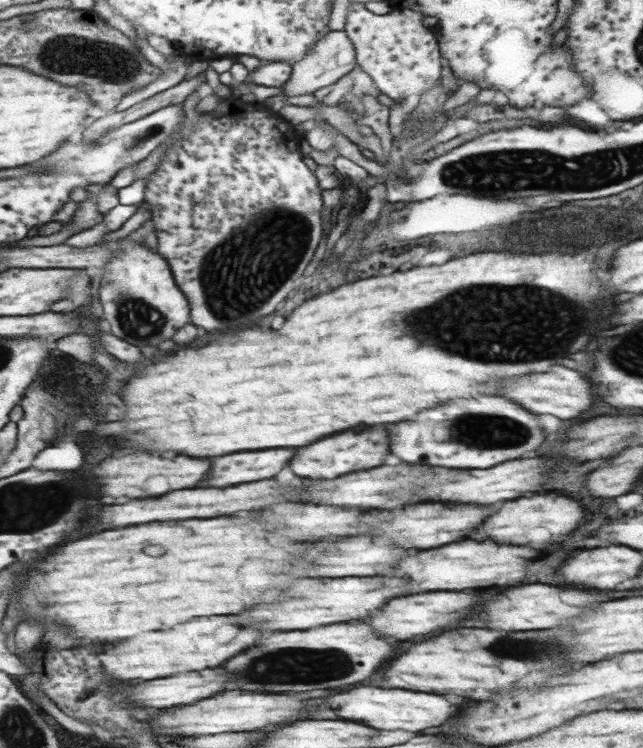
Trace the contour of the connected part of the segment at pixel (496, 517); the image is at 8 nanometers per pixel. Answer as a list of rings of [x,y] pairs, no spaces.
[[[532,496],[532,498],[522,498],[522,500],[512,500],[506,502],[496,514],[492,514],[488,518],[488,522],[484,522],[476,532],[470,534],[470,538],[474,540],[484,540],[484,534],[494,540],[494,542],[502,542],[504,544],[528,544],[532,548],[546,548],[554,542],[564,540],[564,536],[568,536],[572,530],[576,530],[578,526],[582,526],[586,520],[584,516],[584,508],[582,504],[578,504],[576,500],[568,498],[568,496]]]

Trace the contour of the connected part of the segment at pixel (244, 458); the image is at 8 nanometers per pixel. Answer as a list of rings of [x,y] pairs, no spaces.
[[[272,448],[260,452],[236,452],[230,456],[222,456],[220,460],[216,460],[208,484],[226,488],[272,478],[290,462],[294,454],[296,450],[290,448]]]

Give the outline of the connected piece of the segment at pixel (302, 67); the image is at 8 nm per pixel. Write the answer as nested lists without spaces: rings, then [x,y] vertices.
[[[331,31],[326,37],[317,42],[317,46],[310,51],[304,59],[291,66],[291,75],[288,82],[280,88],[285,96],[302,96],[302,94],[314,94],[317,90],[338,82],[342,76],[346,76],[356,66],[356,52],[354,52],[351,40],[346,32]]]

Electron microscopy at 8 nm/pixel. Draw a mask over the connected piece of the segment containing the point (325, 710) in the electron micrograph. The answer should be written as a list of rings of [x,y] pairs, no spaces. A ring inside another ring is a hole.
[[[360,686],[354,688],[350,692],[342,692],[336,694],[334,698],[328,696],[326,700],[320,700],[318,706],[318,714],[316,710],[310,712],[310,718],[316,720],[354,720],[354,722],[362,722],[368,724],[372,728],[378,730],[406,730],[406,732],[422,732],[426,728],[432,726],[440,726],[446,720],[454,718],[458,714],[458,706],[448,702],[444,696],[436,696],[436,694],[426,694],[426,692],[408,692],[402,688],[396,690],[388,690],[388,688],[372,688],[372,686]],[[334,706],[334,712],[332,712]]]

